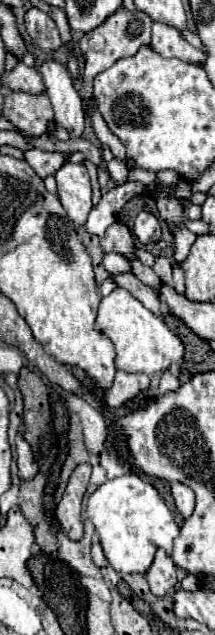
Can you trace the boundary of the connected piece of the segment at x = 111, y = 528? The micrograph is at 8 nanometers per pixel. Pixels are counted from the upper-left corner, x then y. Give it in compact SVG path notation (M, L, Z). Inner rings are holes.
M135 473L105 481L97 487L87 501L87 515L101 537L107 561L119 573L147 573L157 549L165 549L171 555L173 539L179 535L179 525L157 489Z

